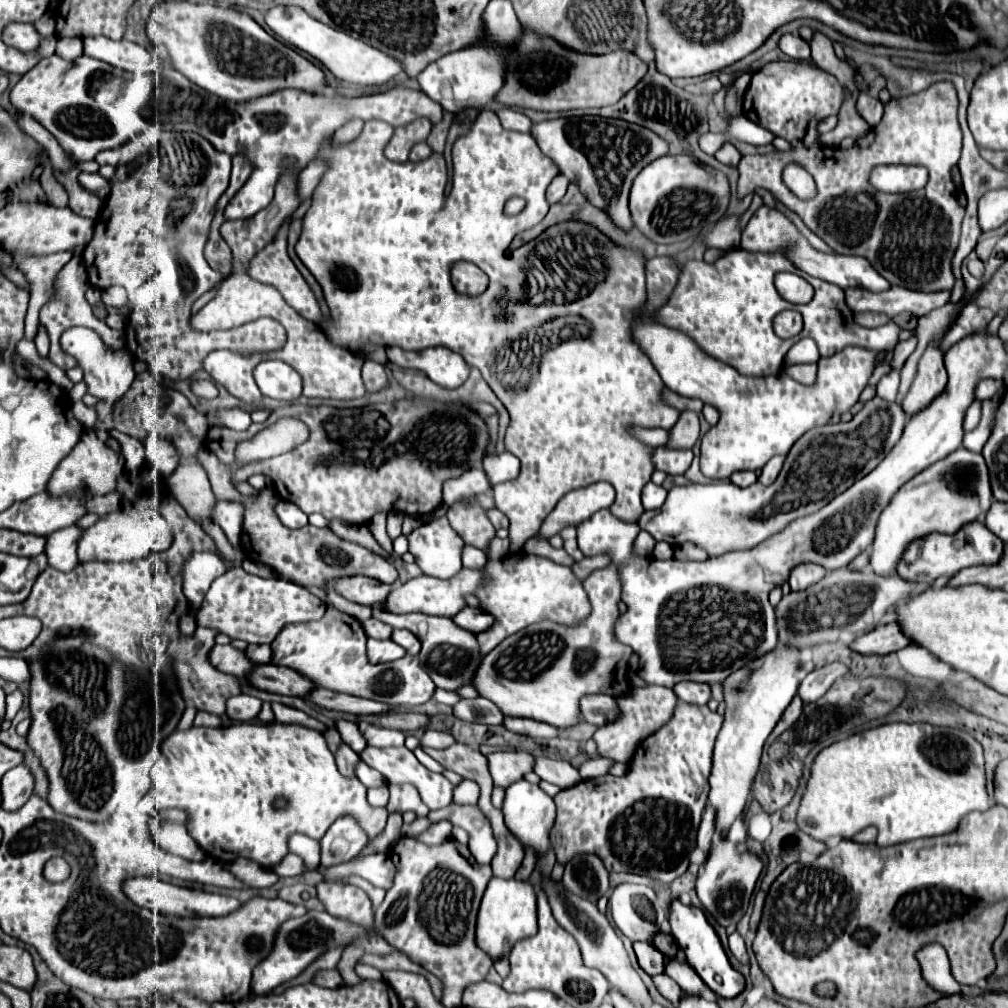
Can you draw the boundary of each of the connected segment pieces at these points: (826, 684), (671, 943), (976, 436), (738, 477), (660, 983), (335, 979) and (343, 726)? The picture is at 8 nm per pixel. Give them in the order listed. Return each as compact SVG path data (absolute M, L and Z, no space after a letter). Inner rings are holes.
M833 662L833 664L827 664L827 666L821 666L813 672L809 672L803 682L799 684L799 696L805 700L805 702L815 702L817 698L821 698L829 688L831 684L845 676L849 672L849 668L845 664L839 664L839 662Z
M655 934L651 942L653 942L653 946L655 946L661 954L665 954L667 958L673 958L673 956L677 954L677 944L675 944L675 940L671 938L671 934Z
M985 400L983 402L983 416L979 426L973 432L967 432L963 436L963 446L971 452L981 452L989 434L991 434L991 422L993 422L993 414L995 414L995 404L993 400Z
M735 472L731 476L731 482L737 486L751 486L753 482L757 482L757 476L755 472Z
M657 974L657 976L653 978L653 984L657 986L657 990L659 990L667 1000L673 1002L673 1006L679 1004L683 992L681 992L681 988L679 988L667 974Z
M321 970L317 974L317 984L323 988L337 988L343 984L343 978L337 970Z
M339 720L339 722L337 722L337 730L339 730L343 742L345 742L347 746L351 746L357 754L367 746L367 742L365 742L365 738L363 738L363 734L359 732L359 728L357 728L355 722Z

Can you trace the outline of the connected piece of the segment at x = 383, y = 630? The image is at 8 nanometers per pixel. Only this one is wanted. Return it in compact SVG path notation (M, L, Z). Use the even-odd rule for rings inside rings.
M369 618L367 622L363 622L363 628L365 628L367 636L377 638L377 640L389 640L391 632L393 632L393 628L389 624L385 624L385 622L377 620L377 618Z

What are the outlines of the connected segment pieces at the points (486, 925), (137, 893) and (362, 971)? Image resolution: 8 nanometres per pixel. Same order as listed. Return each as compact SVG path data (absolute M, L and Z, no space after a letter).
M491 878L477 916L477 930L475 930L477 946L485 954L489 954L491 960L499 960L507 956L517 942L535 934L537 934L537 904L533 886L529 882L519 882L515 878L509 880Z
M129 878L123 882L125 896L141 908L149 908L157 914L173 914L173 916L227 916L239 908L239 900L233 896L211 894L203 890L189 890L181 886L173 886L161 882L159 878Z
M357 964L357 966L355 966L355 972L357 972L357 976L359 976L361 980L379 980L379 978L383 978L377 968L367 966L367 964Z

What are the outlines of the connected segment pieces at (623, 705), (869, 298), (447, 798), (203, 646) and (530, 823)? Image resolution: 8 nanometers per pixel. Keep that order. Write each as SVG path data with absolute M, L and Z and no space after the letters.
M643 686L643 688L631 688L629 694L621 694L615 698L617 700L617 708L619 708L619 716L615 722L609 722L601 728L597 728L595 732L595 742L599 748L601 756L607 756L615 762L629 762L629 758L633 756L633 750L651 734L655 734L665 722L669 722L669 718L675 712L677 706L677 696L671 688L661 688L661 686Z
M891 286L885 292L869 292L865 288L847 288L847 304L857 312L877 312L889 318L911 312L913 316L925 316L927 312L941 308L949 302L949 292L917 292L901 286Z
M367 746L359 756L361 756L361 760L363 760L365 764L369 764L369 766L375 768L375 770L379 770L379 772L385 776L385 780L387 780L389 784L403 784L403 782L413 784L413 786L419 790L421 800L425 802L425 806L427 806L429 810L445 808L445 806L449 806L451 800L453 800L453 784L451 784L443 774L435 774L435 772L427 770L427 768L415 758L415 754L413 754L411 750L407 750L405 746L401 746L401 748L373 748L373 746Z
M197 628L193 636L179 634L179 638L175 638L175 640L169 640L169 638L163 636L161 642L165 644L165 650L171 656L173 674L175 674L175 680L177 680L177 686L179 686L179 692L181 692L183 700L193 702L197 710L223 716L227 698L231 698L235 694L241 694L241 686L239 686L237 676L221 674L217 668L209 666L207 654L209 654L209 648L215 644L215 634L217 634L215 630Z
M519 780L505 790L505 800L503 800L501 812L505 818L505 826L515 834L515 838L523 844L523 848L533 848L537 858L547 854L547 850L551 848L549 832L555 822L555 802L551 796L547 796L537 784Z

